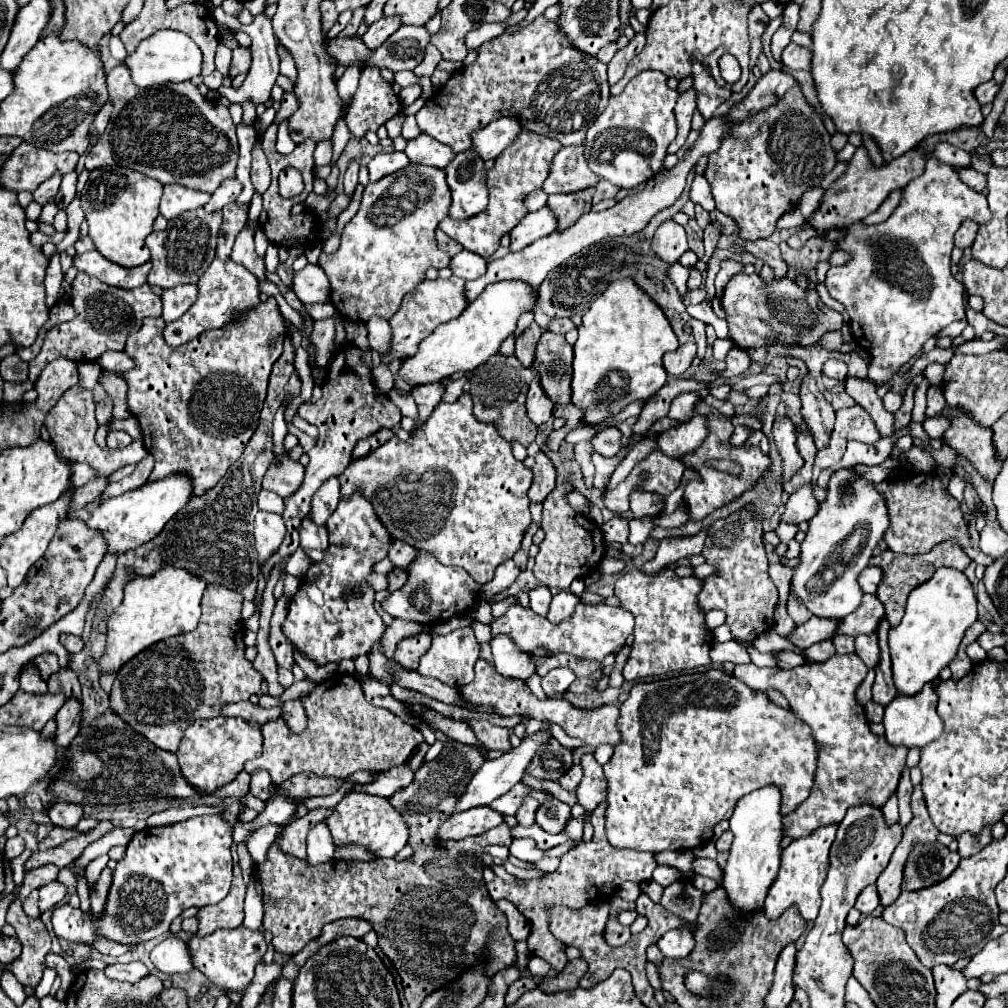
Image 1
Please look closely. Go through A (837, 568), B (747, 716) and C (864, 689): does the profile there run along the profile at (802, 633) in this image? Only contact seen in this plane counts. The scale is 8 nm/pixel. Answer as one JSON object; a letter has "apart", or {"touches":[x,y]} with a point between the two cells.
{"A":{"touches":[824,617]},"B":"apart","C":"apart"}

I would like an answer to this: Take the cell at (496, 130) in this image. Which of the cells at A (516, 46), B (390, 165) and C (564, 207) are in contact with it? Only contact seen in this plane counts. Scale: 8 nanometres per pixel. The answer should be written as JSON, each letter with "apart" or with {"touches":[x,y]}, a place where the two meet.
{"A":{"touches":[494,120]},"B":"apart","C":"apart"}

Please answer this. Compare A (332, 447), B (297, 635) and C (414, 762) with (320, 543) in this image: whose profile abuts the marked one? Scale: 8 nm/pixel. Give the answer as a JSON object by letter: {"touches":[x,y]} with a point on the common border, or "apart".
{"A":{"touches":[299,529]},"B":{"touches":[327,537]},"C":"apart"}

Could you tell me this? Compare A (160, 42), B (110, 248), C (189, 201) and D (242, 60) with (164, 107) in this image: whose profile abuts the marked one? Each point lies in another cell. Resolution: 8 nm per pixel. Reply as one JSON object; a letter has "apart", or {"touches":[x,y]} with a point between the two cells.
{"A":{"touches":[151,86]},"B":{"touches":[131,169]},"C":{"touches":[188,187]},"D":"apart"}

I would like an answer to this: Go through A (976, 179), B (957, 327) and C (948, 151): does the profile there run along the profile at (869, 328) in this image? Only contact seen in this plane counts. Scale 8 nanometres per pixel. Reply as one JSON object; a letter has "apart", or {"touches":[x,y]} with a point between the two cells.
{"A":{"touches":[967,184]},"B":{"touches":[949,324]},"C":{"touches":[944,162]}}

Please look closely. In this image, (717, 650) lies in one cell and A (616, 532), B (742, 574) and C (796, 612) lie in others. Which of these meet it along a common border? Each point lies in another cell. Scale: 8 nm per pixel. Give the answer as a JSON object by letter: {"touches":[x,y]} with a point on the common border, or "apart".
{"A":"apart","B":{"touches":[739,644]},"C":"apart"}

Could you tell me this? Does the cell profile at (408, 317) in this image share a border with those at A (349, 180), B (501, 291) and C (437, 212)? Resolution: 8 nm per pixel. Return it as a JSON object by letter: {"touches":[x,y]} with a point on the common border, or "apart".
{"A":"apart","B":{"touches":[433,332]},"C":{"touches":[405,296]}}

